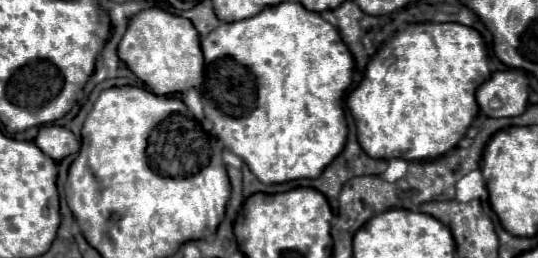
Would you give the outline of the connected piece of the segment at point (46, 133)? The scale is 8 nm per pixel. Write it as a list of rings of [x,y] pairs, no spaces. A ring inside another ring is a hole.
[[[43,125],[39,129],[39,135],[37,135],[35,143],[53,161],[61,161],[67,155],[77,153],[79,147],[81,147],[77,137],[69,129],[59,127],[59,125]]]

